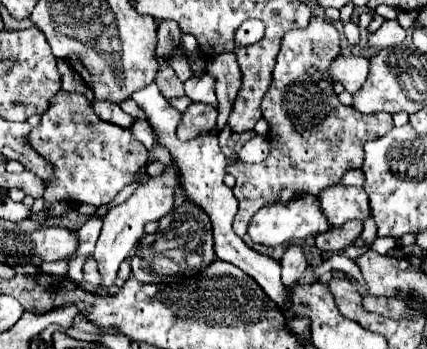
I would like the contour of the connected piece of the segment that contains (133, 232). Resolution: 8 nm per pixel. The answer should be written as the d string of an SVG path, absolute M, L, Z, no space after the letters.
M170 162L168 166L164 166L162 174L150 176L148 182L142 184L140 188L136 188L134 194L126 202L114 206L104 216L102 234L100 234L100 238L96 242L96 250L94 250L94 260L98 262L104 288L110 288L114 284L122 260L128 258L128 254L134 250L134 246L142 238L144 226L150 220L160 220L164 214L168 214L174 208L174 190L176 190L176 186L180 186L180 178L182 178L182 174L178 170L178 164Z

